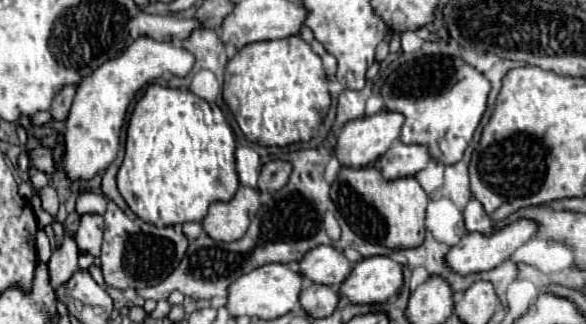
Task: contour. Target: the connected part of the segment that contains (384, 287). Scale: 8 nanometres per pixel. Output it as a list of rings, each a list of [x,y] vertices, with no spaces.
[[[366,257],[354,265],[338,293],[352,305],[390,301],[402,287],[402,265],[390,257]]]

